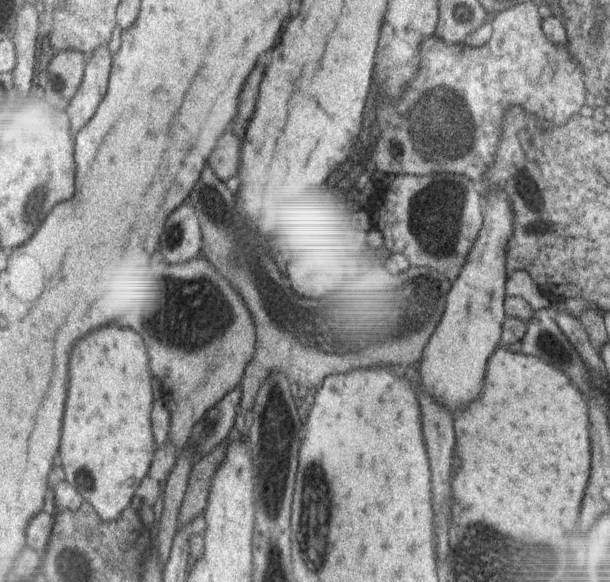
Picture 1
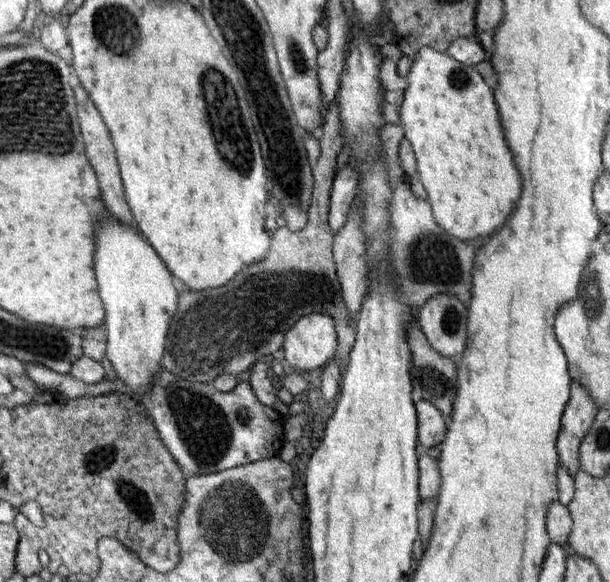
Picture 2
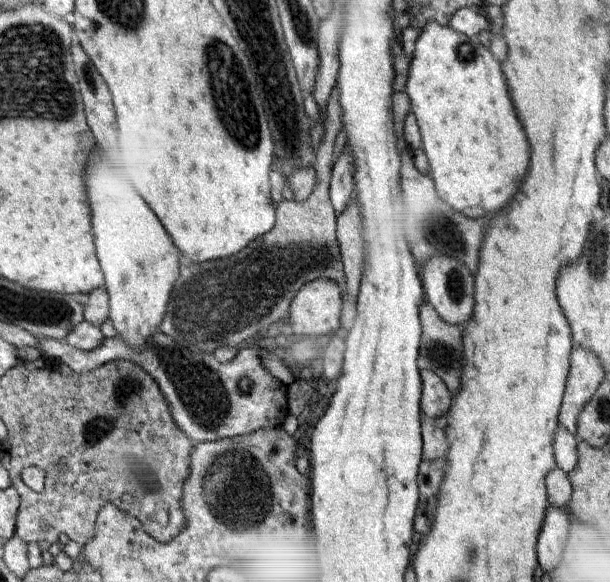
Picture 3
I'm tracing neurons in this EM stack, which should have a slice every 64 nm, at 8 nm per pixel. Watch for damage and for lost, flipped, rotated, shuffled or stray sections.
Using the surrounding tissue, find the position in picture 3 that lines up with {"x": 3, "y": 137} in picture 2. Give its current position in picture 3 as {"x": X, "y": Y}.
{"x": 6, "y": 104}

